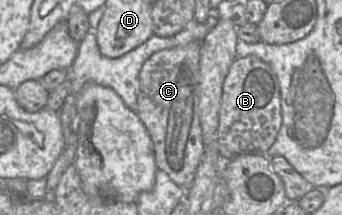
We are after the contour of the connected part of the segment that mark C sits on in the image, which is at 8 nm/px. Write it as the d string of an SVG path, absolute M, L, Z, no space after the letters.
M191 42L152 54L139 72L136 114L153 143L156 167L179 187L187 189L204 151L199 121L198 83L200 42Z

